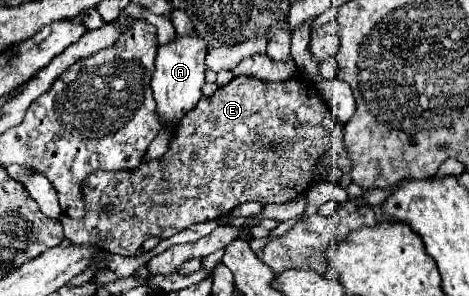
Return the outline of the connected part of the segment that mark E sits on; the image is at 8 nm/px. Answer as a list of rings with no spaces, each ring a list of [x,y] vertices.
[[[297,74],[289,80],[283,82],[267,82],[267,80],[259,80],[255,76],[237,76],[233,78],[229,84],[217,88],[217,92],[211,98],[201,98],[197,102],[197,106],[187,112],[177,126],[177,132],[171,140],[169,150],[157,158],[157,160],[149,160],[145,164],[141,164],[135,170],[127,170],[127,172],[93,172],[85,178],[83,182],[83,200],[87,204],[85,214],[79,220],[69,220],[69,218],[61,218],[63,230],[65,230],[65,238],[71,240],[73,244],[99,244],[101,248],[105,248],[111,254],[119,254],[119,256],[129,256],[133,258],[135,252],[141,248],[141,244],[147,240],[147,236],[159,236],[161,240],[171,238],[173,234],[189,228],[191,224],[197,222],[205,222],[205,220],[217,220],[221,216],[227,216],[235,206],[247,202],[247,200],[255,200],[261,204],[285,204],[291,202],[299,196],[305,196],[305,192],[311,188],[313,182],[317,182],[319,178],[319,160],[323,156],[323,152],[329,148],[329,132],[335,126],[335,118],[331,116],[331,112],[327,112],[327,104],[323,104],[323,98],[319,96],[319,90],[313,86],[313,82],[309,78],[305,78],[303,74]]]

